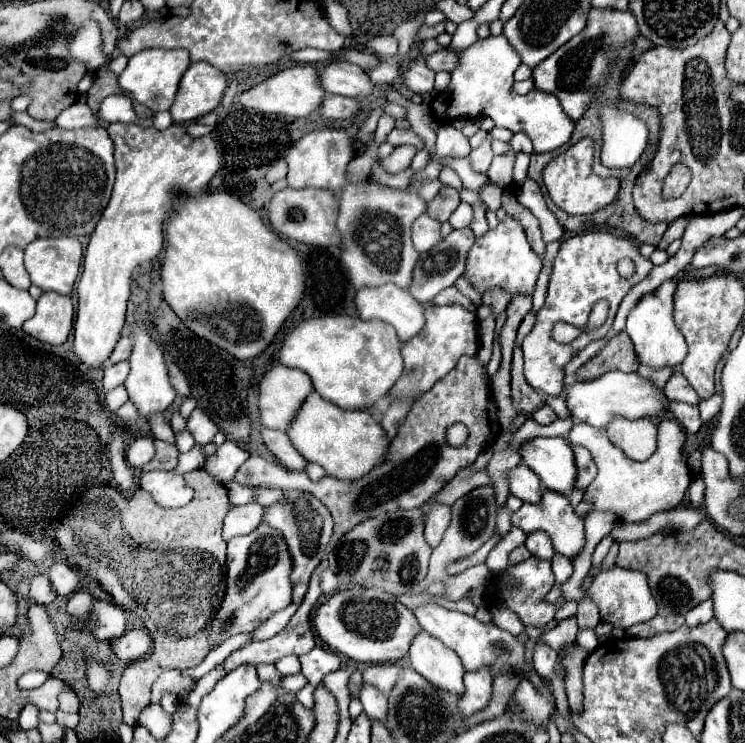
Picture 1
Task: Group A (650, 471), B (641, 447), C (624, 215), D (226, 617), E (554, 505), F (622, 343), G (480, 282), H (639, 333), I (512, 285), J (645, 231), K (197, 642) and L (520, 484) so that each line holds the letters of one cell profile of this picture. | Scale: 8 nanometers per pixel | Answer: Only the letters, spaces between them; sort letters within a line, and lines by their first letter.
A
B
C J
D
E
F
G I
H
K
L

